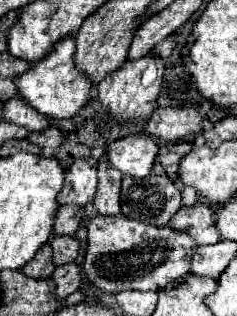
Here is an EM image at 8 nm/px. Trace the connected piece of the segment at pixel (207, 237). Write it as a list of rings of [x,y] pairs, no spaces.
[[[197,202],[189,208],[183,206],[169,220],[169,226],[173,226],[173,230],[177,230],[177,232],[191,234],[191,238],[197,242],[197,246],[205,246],[205,244],[219,242],[219,234],[215,230],[213,222],[215,222],[215,214],[203,202]]]

